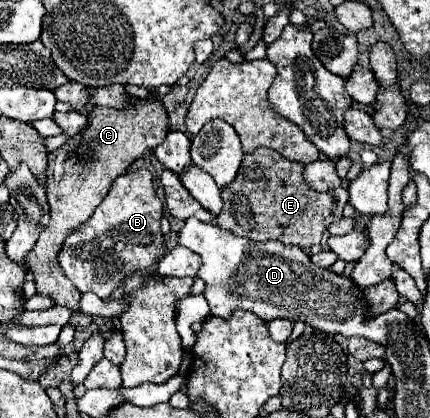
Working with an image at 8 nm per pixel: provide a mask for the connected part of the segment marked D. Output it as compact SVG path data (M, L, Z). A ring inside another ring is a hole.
M192 218L184 222L178 242L202 260L196 278L206 284L202 296L210 304L212 316L228 318L234 310L248 310L266 322L274 318L302 320L322 332L340 334L340 298L364 298L346 276L314 266L304 250L284 246L276 240L242 240L216 224L204 224Z

